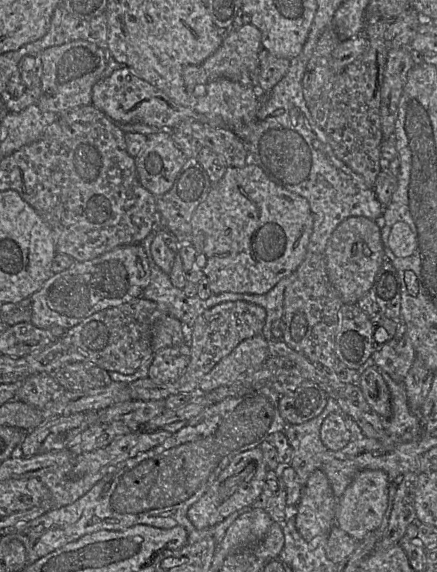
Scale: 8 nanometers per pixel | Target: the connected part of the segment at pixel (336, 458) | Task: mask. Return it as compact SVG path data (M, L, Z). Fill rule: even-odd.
M385 378L390 391L392 414L390 418L384 419L386 428L386 439L379 441L366 437L357 423L345 414L337 401L328 397L325 409L317 417L302 424L288 424L283 430L292 447L291 466L298 475L298 482L303 487L309 476L316 470L321 470L327 476L334 496L339 499L354 477L363 470L382 470L389 478L390 483L397 479L403 479L408 472L419 472L419 458L421 455L411 453L409 444L421 432L421 424L417 424L414 412L410 409L407 393L404 394L402 385L395 385L390 379ZM330 414L342 416L347 429L351 434L348 444L340 450L331 450L326 447L320 437L323 421Z

